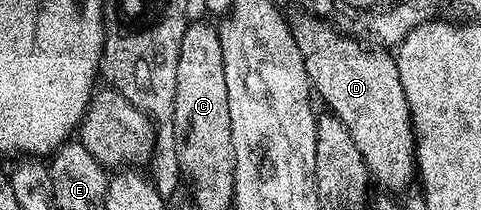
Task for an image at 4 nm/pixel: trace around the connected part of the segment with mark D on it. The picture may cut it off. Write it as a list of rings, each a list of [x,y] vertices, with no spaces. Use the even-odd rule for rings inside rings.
[[[308,17],[294,21],[291,29],[316,97],[318,94],[351,132],[351,140],[355,140],[355,148],[363,156],[370,179],[376,185],[378,182],[385,192],[408,191],[419,174],[417,139],[396,57],[388,49],[362,44],[326,19]]]

